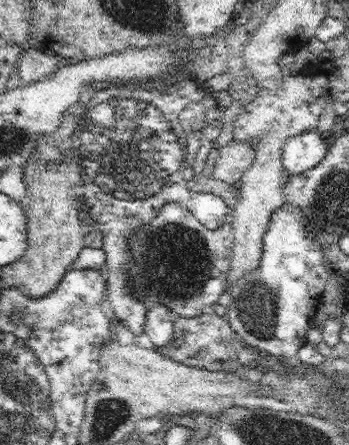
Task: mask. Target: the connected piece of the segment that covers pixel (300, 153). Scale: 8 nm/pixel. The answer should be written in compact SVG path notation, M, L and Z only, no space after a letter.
M318 129L307 130L288 138L281 150L282 164L286 174L302 174L313 169L328 152L326 141Z

